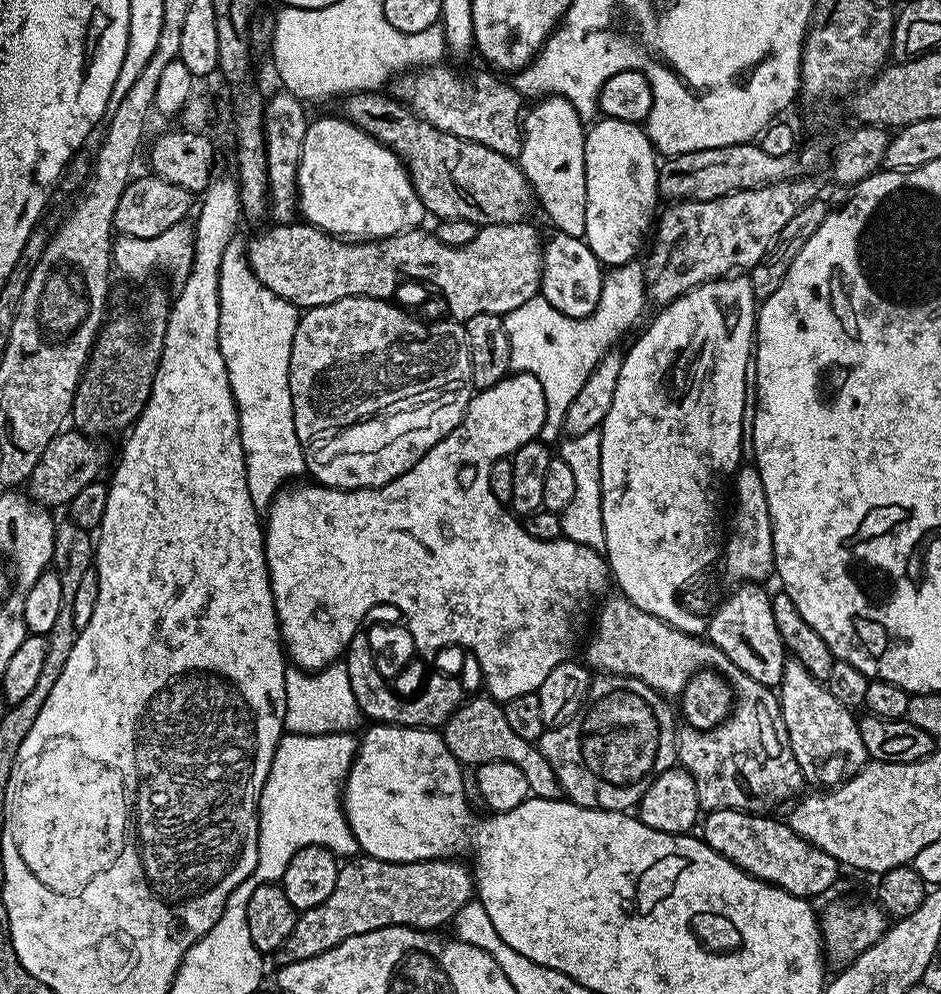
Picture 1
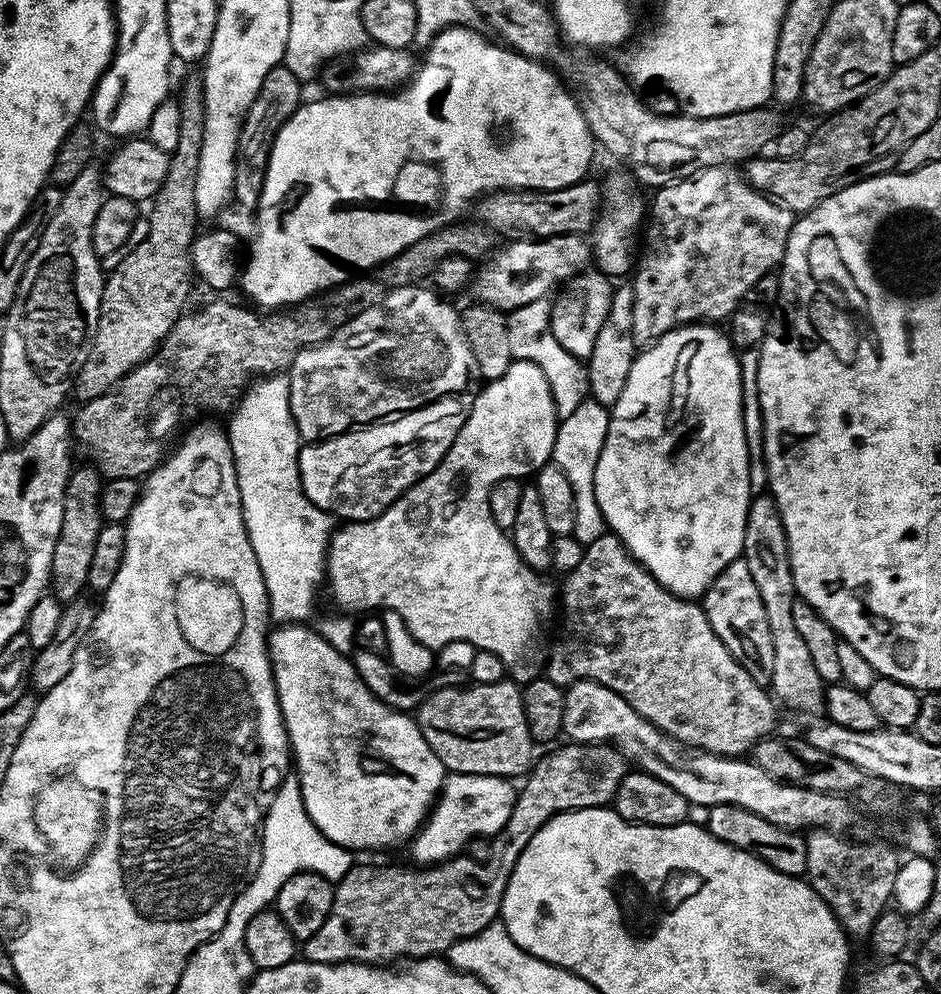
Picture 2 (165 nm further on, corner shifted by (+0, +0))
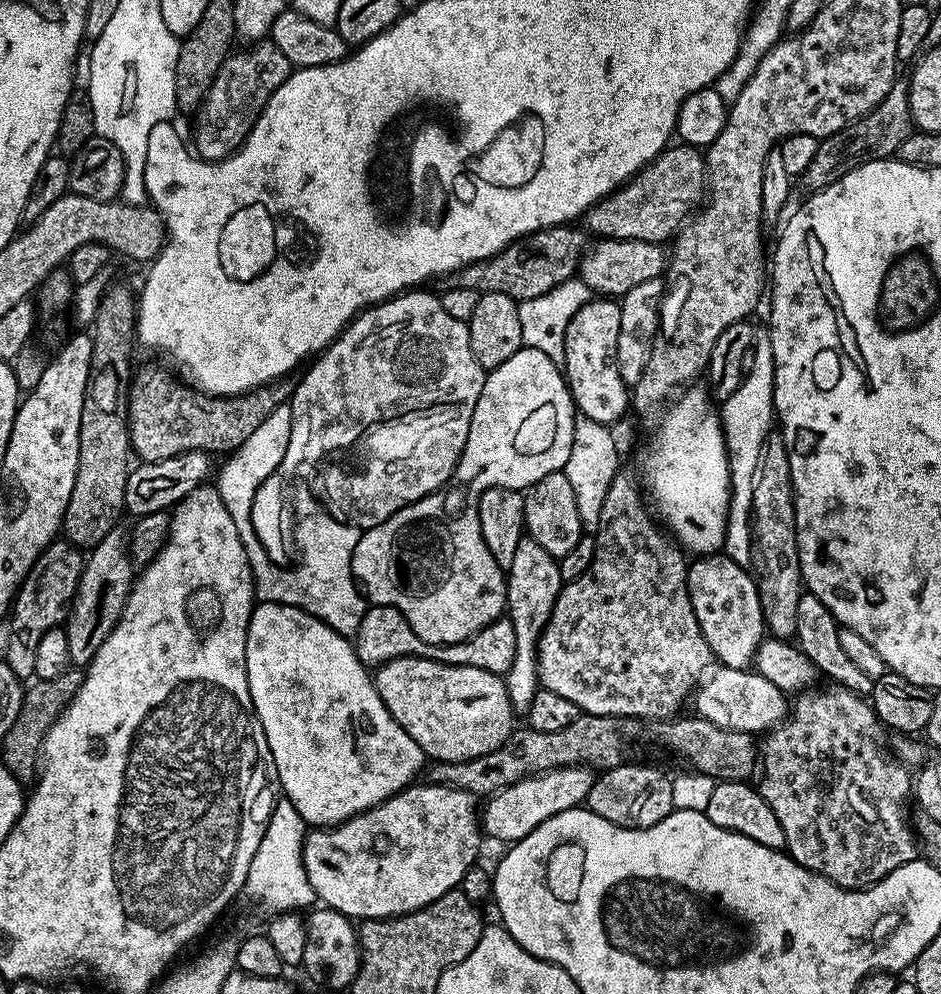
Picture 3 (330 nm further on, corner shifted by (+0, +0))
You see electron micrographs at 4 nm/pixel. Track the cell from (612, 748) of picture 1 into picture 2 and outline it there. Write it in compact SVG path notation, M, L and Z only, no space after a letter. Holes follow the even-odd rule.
M564 742L561 748L553 747L549 756L544 756L535 761L534 767L527 773L526 779L519 785L516 801L514 802L514 810L510 814L510 819L506 822L506 826L498 835L491 837L492 857L485 864L474 861L468 855L461 854L452 857L451 860L443 860L440 864L431 866L407 866L408 868L360 868L353 866L341 880L335 885L332 893L332 905L330 906L330 914L326 918L326 922L322 922L322 926L318 926L318 930L314 930L314 934L310 934L308 940L303 941L302 956L303 959L310 962L318 962L319 964L347 964L355 962L358 964L375 964L377 966L388 966L393 962L403 961L405 958L419 958L421 956L440 956L447 953L450 946L454 946L454 942L460 938L470 938L474 934L478 934L486 926L497 923L500 916L500 907L502 906L502 898L506 886L510 882L510 874L514 870L514 866L518 862L518 858L522 854L522 850L526 850L526 846L530 842L530 838L534 838L534 834L538 834L538 830L546 823L550 817L557 816L560 812L571 812L574 808L603 808L613 803L618 786L622 782L622 778L626 774L626 761L623 751L617 750L611 743L601 742L599 744L578 744L575 742Z

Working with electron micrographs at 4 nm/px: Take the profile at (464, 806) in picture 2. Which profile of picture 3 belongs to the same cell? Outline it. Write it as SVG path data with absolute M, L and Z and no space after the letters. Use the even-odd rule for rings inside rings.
M416 782L403 792L397 792L389 800L383 800L368 812L359 812L357 816L351 816L335 826L320 826L309 831L304 838L304 869L306 878L310 878L310 886L314 886L317 901L323 902L327 907L360 922L389 920L391 916L404 916L407 912L417 912L419 908L425 908L427 904L433 904L438 898L442 898L442 894L459 889L466 872L480 860L480 836L482 837L482 816L478 811L477 797L466 790L447 788L444 784Z

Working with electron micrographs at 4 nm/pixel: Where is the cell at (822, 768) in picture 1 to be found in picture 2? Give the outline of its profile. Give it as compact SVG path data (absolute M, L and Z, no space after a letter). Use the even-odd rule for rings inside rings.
M756 494L752 497L750 510L746 514L742 559L746 566L750 566L750 578L754 578L754 586L758 586L762 606L766 606L766 622L770 622L770 638L774 642L771 691L781 705L784 703L786 707L797 708L800 712L812 712L808 714L819 713L816 711L824 708L826 685L818 670L814 670L814 661L810 659L810 653L802 643L798 629L794 627L794 602L797 594L790 570L786 530L782 526L776 500L770 494Z

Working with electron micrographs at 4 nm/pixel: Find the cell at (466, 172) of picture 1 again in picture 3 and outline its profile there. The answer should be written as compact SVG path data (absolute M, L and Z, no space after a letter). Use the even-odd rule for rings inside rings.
M680 142L677 145L677 148L665 148L623 186L590 206L582 217L583 227L593 237L606 240L637 240L655 244L671 241L680 231L680 225L701 207L706 196L705 153L691 144Z

